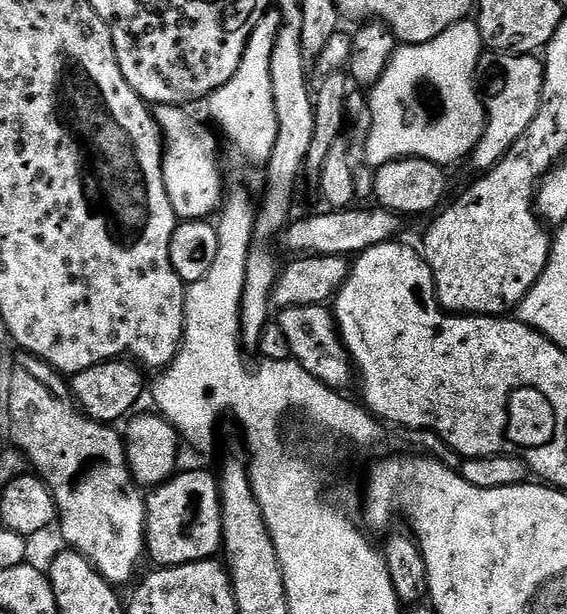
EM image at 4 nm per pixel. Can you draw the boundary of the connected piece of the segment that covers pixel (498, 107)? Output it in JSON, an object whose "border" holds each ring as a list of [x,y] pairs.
{"border":[[[509,55],[504,61],[505,70],[501,73],[501,86],[494,91],[493,98],[487,101],[485,133],[471,154],[471,162],[473,161],[477,171],[495,168],[505,158],[509,148],[521,138],[523,131],[531,127],[535,111],[539,111],[539,99],[545,78],[542,58],[537,55]]]}

